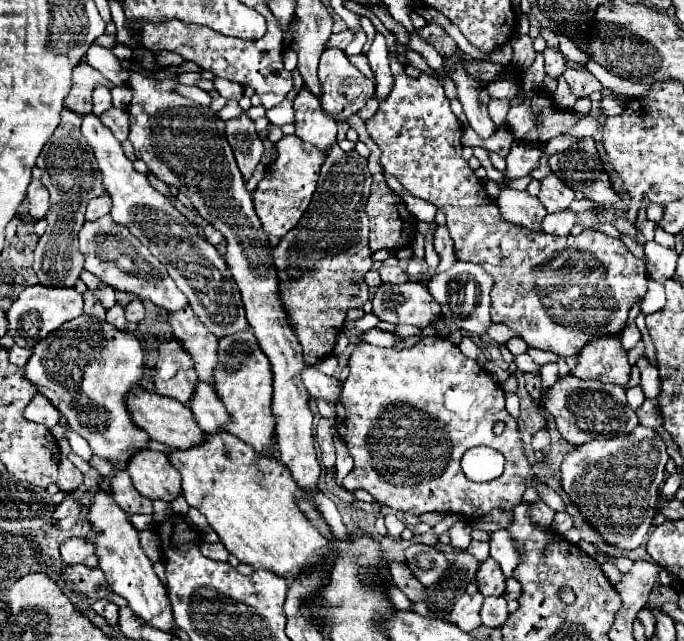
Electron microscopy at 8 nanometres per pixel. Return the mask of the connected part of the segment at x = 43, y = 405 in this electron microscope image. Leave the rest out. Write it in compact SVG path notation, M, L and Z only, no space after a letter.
M34 395L32 401L26 405L24 409L24 419L32 421L32 423L40 423L46 429L52 429L58 423L58 409L54 409L50 405L50 401L46 401L42 395Z

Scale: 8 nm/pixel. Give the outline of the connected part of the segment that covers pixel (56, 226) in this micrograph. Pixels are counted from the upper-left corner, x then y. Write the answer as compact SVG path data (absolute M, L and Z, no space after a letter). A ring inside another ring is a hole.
M64 109L62 115L60 115L60 125L56 127L54 135L46 141L46 145L44 145L44 149L42 149L42 153L40 153L38 161L36 161L36 167L42 171L42 185L50 193L50 211L46 215L46 221L48 221L46 233L44 233L44 237L40 237L40 241L38 241L36 249L34 249L32 269L36 271L38 283L46 285L46 287L74 287L76 279L82 273L82 253L78 253L78 225L76 225L76 221L84 221L86 205L88 205L90 199L108 195L108 191L102 185L102 173L100 173L98 165L96 165L94 151L86 143L86 139L82 137L80 125L82 125L82 115L70 113L68 109Z

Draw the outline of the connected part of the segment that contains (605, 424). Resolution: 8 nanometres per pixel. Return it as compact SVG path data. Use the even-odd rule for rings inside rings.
M566 375L554 387L544 389L542 397L546 397L546 411L552 413L560 435L572 445L582 445L594 437L626 435L638 425L638 417L626 403L626 391L620 385L582 381L574 375Z

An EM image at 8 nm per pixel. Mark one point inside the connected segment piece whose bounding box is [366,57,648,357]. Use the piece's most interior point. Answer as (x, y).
(558, 293)

